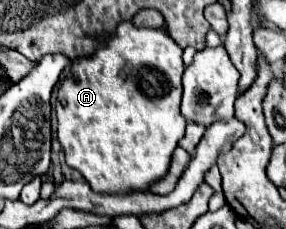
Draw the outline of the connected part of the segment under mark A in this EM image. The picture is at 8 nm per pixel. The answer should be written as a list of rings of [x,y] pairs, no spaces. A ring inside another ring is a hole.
[[[122,21],[114,37],[106,37],[102,43],[104,45],[100,45],[92,55],[72,61],[70,73],[58,89],[58,139],[64,149],[66,163],[80,171],[94,191],[142,191],[166,175],[172,151],[184,137],[186,119],[180,113],[180,79],[184,73],[182,49],[164,29],[138,29],[130,21]]]

